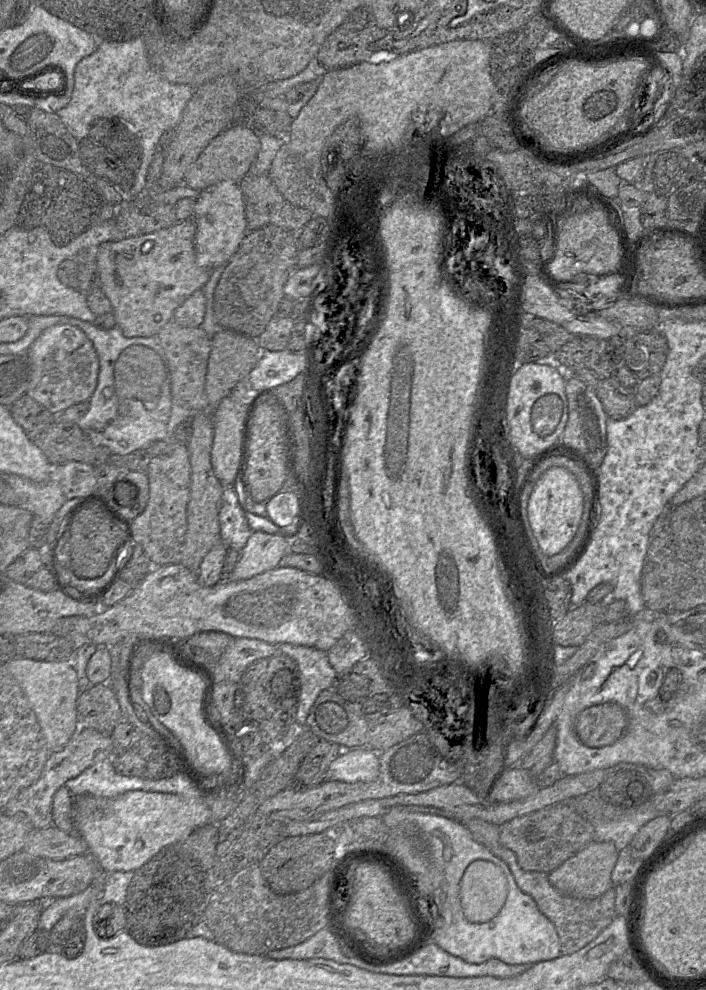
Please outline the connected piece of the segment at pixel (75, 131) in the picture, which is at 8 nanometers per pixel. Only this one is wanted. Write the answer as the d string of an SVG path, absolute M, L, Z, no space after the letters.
M140 37L127 42L101 42L94 53L77 64L74 79L69 103L56 114L78 141L88 138L93 120L119 118L138 139L142 150L141 167L128 199L141 195L148 189L148 172L156 145L165 131L176 129L194 88L171 83L160 72L153 71L148 63L144 41Z

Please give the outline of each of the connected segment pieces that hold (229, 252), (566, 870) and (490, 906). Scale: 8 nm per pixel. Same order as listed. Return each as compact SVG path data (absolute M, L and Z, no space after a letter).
M221 181L199 193L194 206L196 223L195 253L200 267L213 269L227 264L239 249L247 234L246 206L239 182Z
M592 841L560 867L548 874L550 883L561 893L578 899L592 900L613 887L612 872L619 851L612 842Z
M473 861L460 881L460 901L465 918L472 923L486 923L503 908L509 887L503 871L494 863Z

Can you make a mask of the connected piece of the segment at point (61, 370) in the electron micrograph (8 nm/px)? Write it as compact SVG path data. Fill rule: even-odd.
M71 324L47 328L30 346L26 357L31 366L26 394L52 414L89 401L97 385L99 359L92 342L80 328Z

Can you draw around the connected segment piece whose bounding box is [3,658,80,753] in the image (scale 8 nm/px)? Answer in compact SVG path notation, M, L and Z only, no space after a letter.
M14 658L4 669L15 679L34 711L50 753L61 750L77 731L78 679L72 662Z

